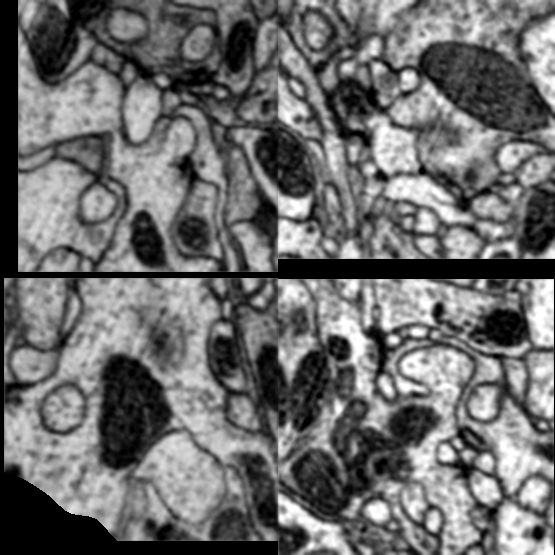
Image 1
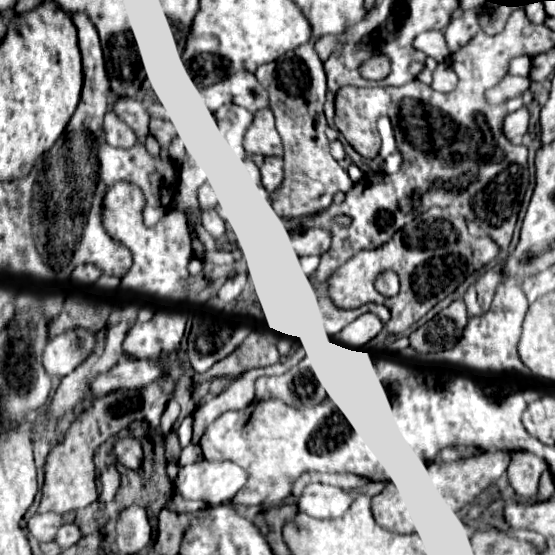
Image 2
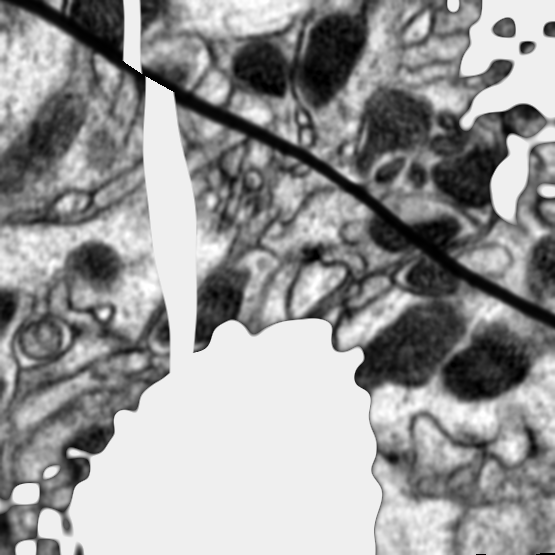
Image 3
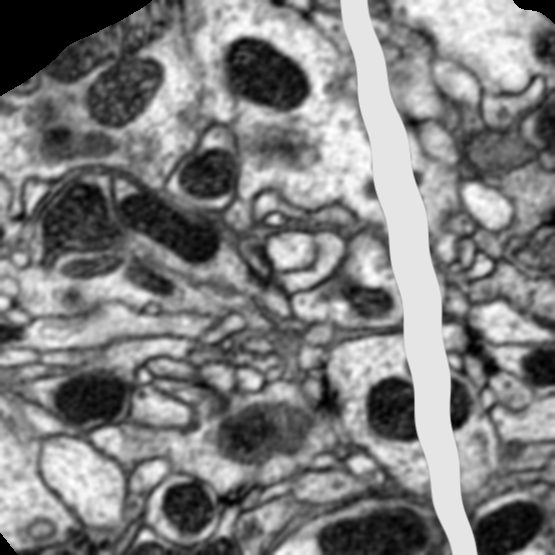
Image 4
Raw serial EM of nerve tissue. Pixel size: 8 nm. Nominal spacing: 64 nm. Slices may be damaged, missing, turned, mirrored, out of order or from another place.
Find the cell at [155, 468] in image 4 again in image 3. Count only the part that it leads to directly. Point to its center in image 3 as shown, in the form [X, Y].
[214, 94]

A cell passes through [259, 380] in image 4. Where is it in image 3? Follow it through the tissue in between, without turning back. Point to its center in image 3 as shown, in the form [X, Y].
[260, 151]

